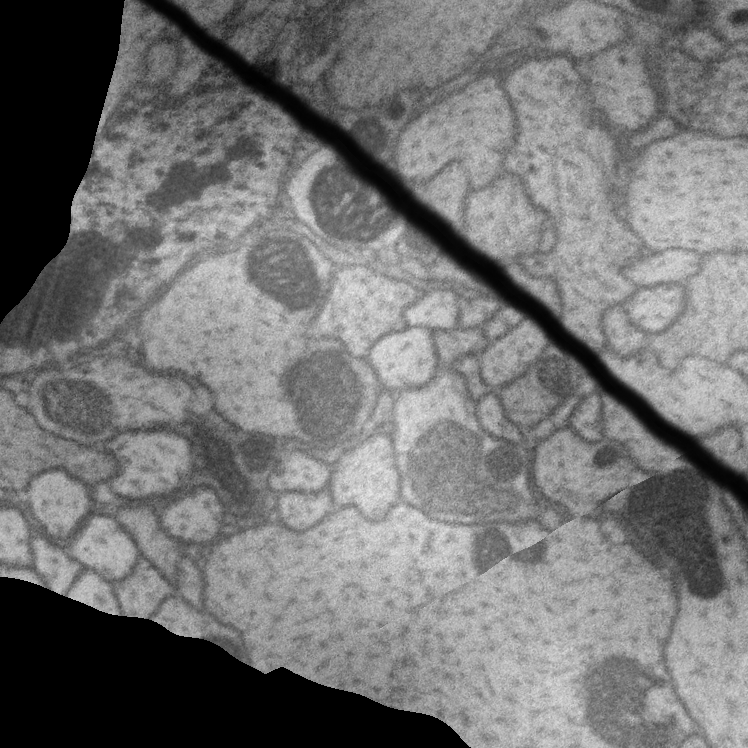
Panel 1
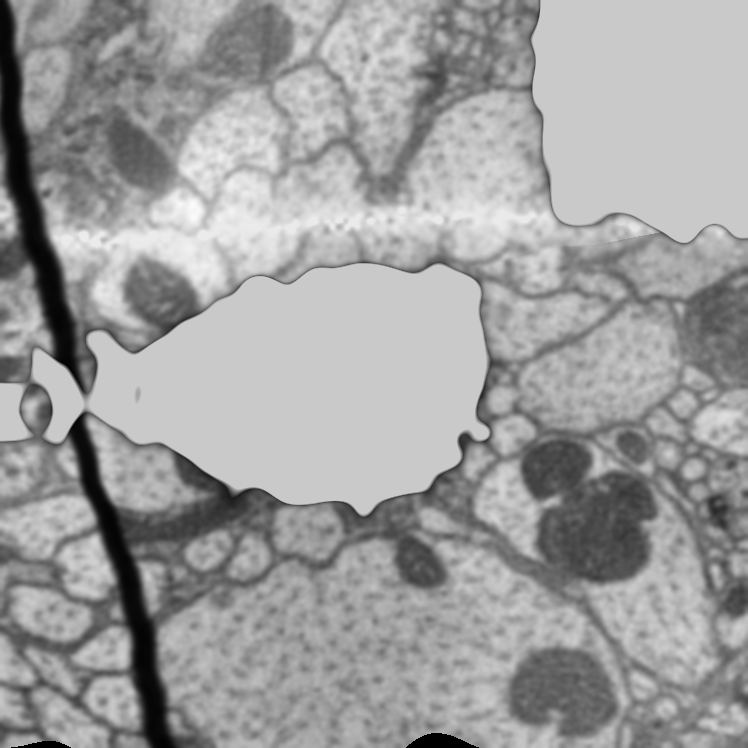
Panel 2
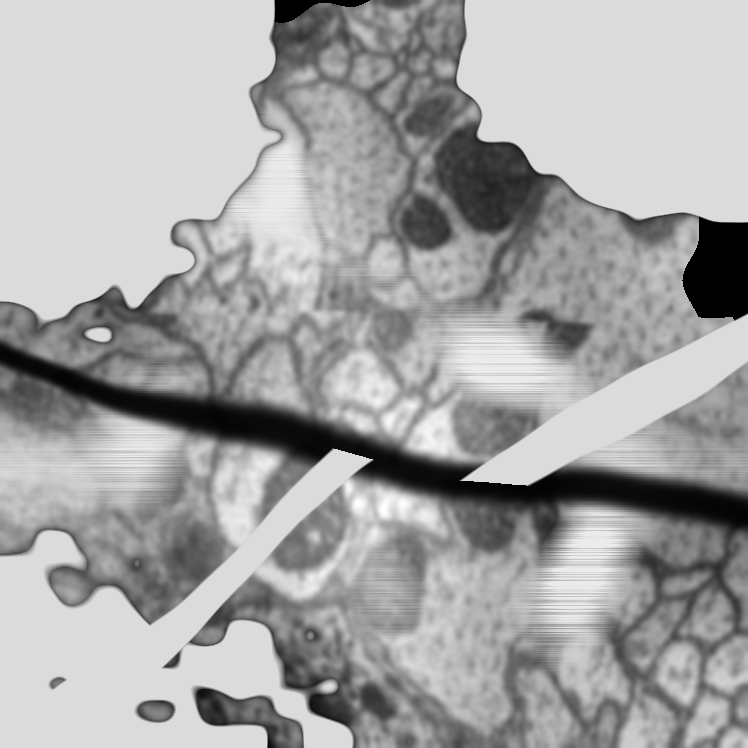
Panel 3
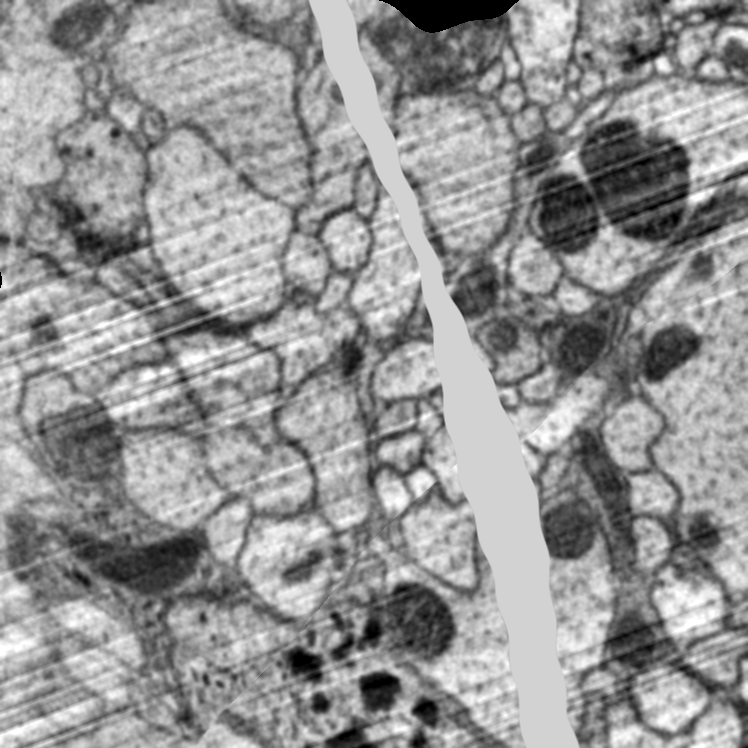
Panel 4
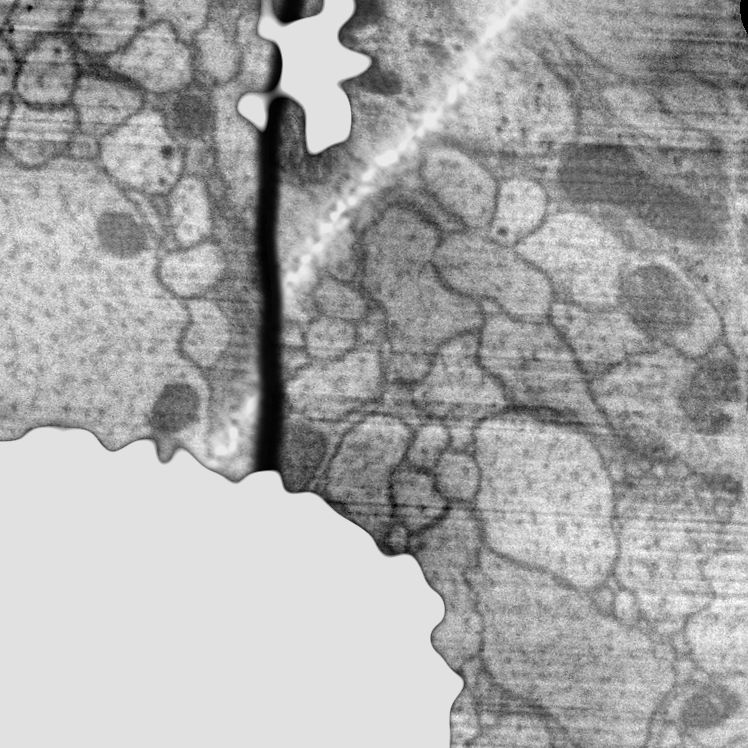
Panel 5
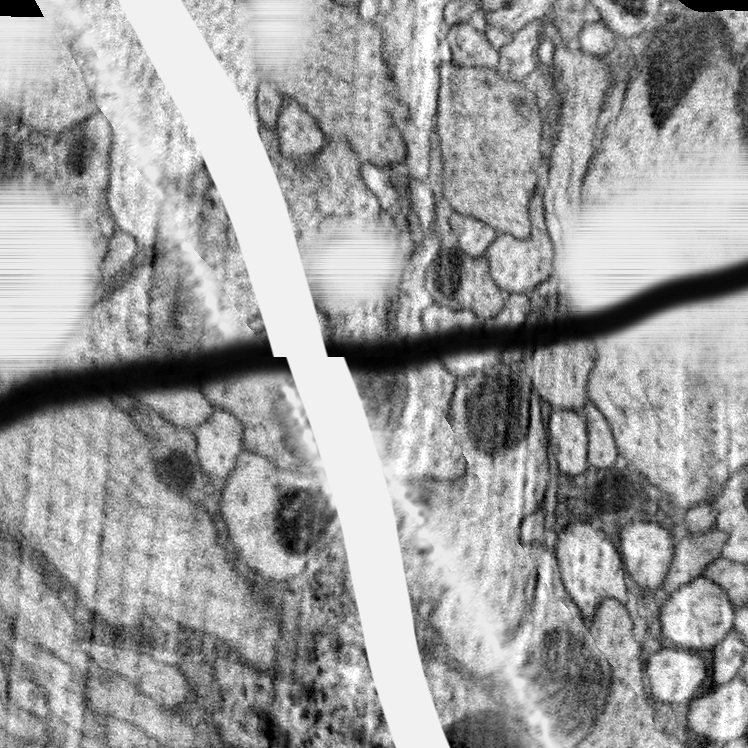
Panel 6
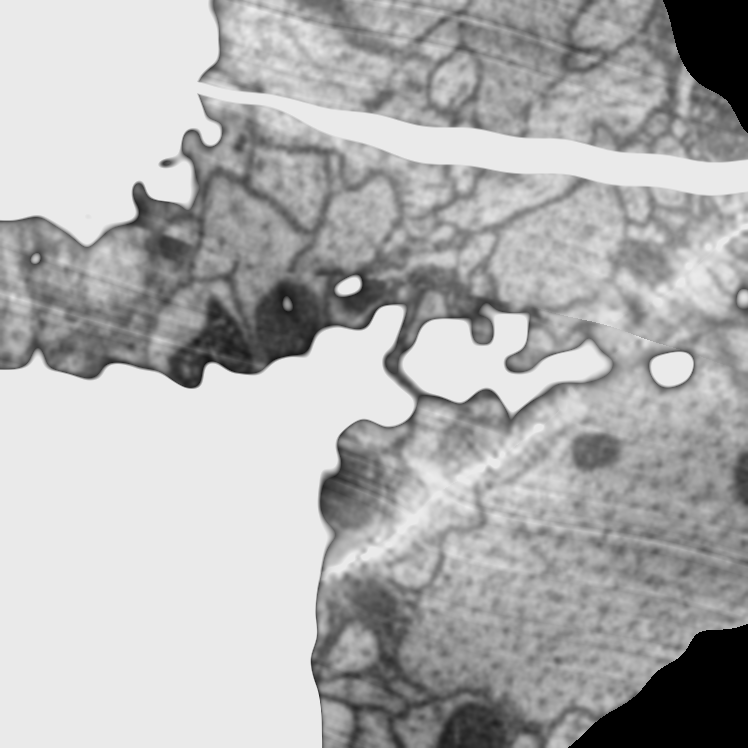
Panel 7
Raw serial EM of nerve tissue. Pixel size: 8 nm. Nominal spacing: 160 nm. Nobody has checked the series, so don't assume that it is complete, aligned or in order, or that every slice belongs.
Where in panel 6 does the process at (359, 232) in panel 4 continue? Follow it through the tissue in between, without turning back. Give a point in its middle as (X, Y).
(298, 134)

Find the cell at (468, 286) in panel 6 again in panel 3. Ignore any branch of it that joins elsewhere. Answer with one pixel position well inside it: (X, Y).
(418, 359)

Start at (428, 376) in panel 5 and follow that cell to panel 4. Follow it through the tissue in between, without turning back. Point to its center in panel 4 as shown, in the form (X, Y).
(306, 340)

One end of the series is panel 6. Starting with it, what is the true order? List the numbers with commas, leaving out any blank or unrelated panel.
6, 7, 1, 3, 2, 4, 5

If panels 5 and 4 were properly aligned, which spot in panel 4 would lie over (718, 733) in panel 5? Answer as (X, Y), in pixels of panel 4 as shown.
(50, 9)

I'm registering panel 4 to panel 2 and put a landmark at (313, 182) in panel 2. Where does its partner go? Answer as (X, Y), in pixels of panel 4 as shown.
(234, 388)

